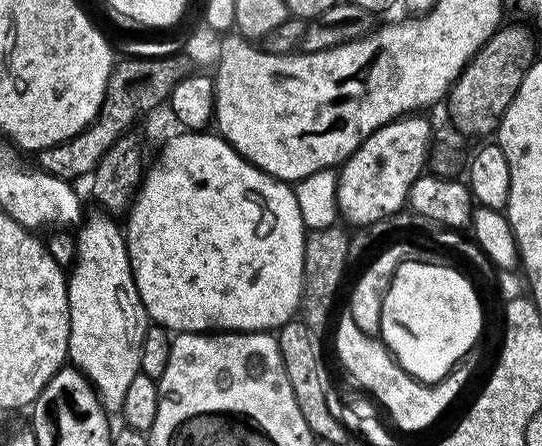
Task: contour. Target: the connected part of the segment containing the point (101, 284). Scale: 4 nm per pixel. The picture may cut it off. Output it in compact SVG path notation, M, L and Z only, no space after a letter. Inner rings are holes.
M87 215L76 232L77 248L67 286L71 332L69 363L82 373L107 413L121 413L128 388L141 373L141 352L152 321L146 314L130 265L123 229L113 215Z

